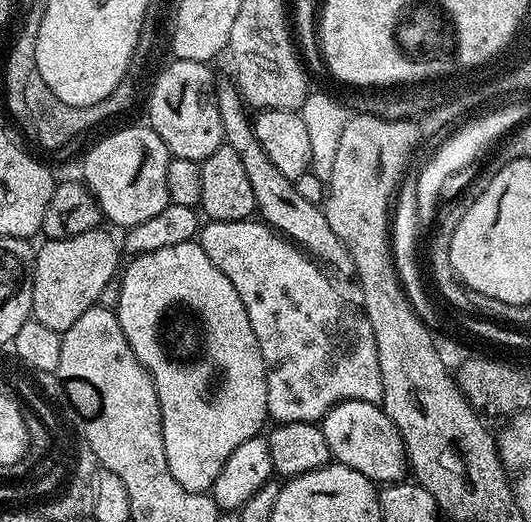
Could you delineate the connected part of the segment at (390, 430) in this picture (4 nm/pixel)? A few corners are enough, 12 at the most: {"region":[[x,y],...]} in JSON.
{"region":[[341,401],[322,416],[337,464],[379,486],[407,476],[381,404]]}

